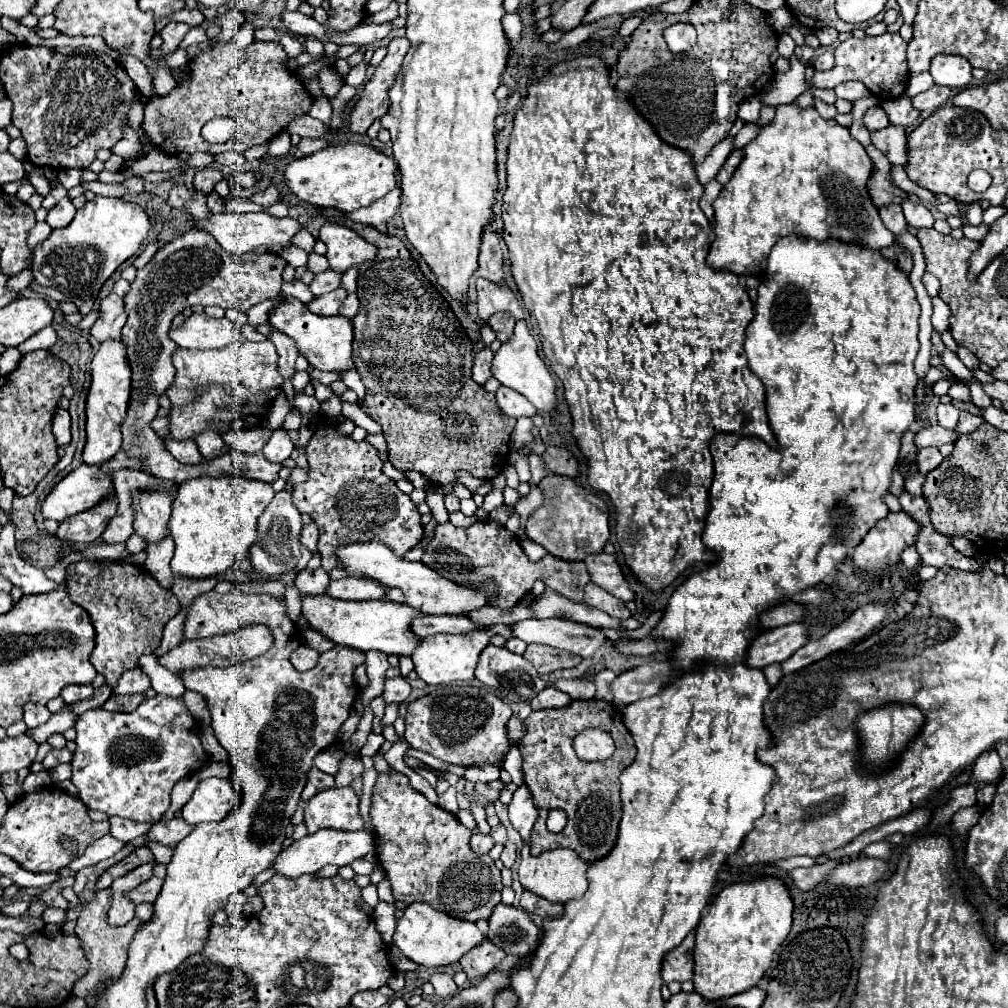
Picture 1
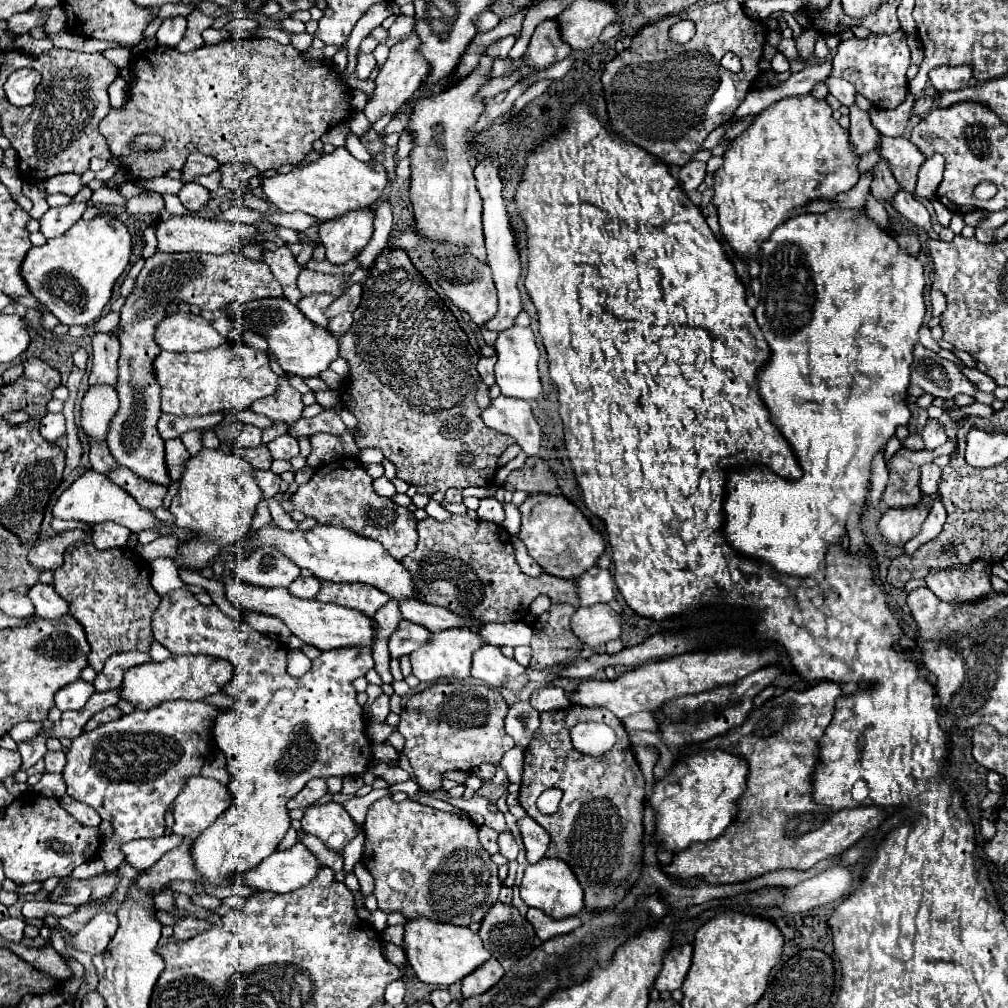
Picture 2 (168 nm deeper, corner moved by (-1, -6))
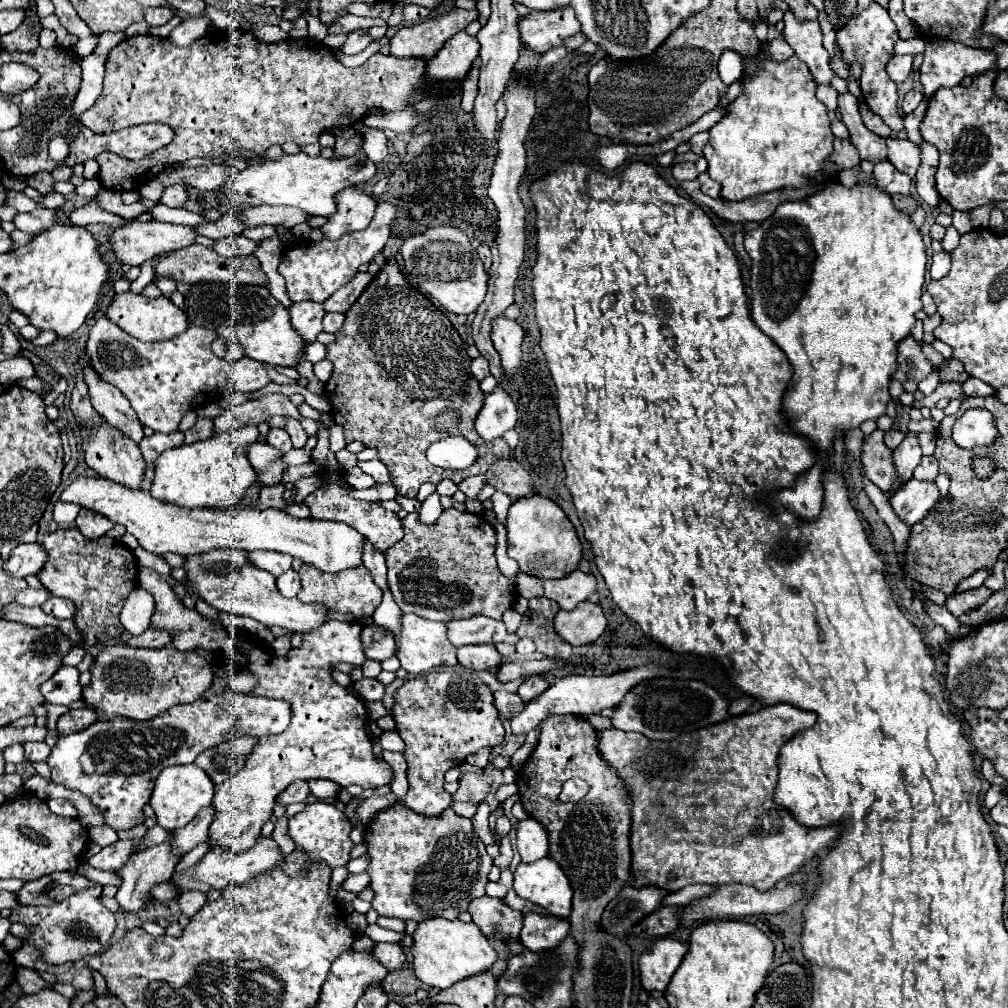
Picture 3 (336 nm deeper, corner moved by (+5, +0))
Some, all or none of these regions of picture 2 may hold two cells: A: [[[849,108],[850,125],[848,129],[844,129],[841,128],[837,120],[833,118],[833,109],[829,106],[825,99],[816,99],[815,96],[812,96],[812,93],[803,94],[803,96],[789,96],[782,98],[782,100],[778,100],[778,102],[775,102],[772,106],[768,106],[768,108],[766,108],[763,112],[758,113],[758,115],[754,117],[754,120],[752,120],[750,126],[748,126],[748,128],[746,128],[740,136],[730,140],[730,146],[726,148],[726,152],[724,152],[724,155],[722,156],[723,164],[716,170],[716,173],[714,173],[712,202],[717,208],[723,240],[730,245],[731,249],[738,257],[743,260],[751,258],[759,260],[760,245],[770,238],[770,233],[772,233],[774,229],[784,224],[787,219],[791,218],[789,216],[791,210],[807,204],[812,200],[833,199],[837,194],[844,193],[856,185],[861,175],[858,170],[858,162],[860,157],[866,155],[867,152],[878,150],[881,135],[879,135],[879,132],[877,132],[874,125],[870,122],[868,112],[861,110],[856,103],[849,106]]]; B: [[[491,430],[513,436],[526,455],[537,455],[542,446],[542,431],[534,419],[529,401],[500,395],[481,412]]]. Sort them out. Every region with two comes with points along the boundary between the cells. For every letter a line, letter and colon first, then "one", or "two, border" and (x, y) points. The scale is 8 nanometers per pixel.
A: two, border (847, 129), (847, 141), (859, 157)
B: one

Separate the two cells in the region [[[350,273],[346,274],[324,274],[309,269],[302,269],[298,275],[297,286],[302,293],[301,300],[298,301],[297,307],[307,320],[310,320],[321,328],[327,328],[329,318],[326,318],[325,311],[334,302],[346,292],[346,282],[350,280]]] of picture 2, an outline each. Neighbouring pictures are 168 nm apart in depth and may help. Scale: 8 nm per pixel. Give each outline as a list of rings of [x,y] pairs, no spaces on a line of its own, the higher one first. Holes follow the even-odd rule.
[[[302,269],[300,275],[298,275],[297,286],[302,293],[302,297],[313,296],[322,294],[322,295],[332,295],[333,298],[337,299],[344,292],[346,292],[346,282],[350,280],[350,273],[346,274],[324,274],[322,272],[316,272],[309,269]]]
[[[317,294],[313,296],[302,297],[298,301],[297,307],[307,320],[310,320],[321,328],[327,328],[329,318],[326,318],[325,311],[334,302],[332,295]]]

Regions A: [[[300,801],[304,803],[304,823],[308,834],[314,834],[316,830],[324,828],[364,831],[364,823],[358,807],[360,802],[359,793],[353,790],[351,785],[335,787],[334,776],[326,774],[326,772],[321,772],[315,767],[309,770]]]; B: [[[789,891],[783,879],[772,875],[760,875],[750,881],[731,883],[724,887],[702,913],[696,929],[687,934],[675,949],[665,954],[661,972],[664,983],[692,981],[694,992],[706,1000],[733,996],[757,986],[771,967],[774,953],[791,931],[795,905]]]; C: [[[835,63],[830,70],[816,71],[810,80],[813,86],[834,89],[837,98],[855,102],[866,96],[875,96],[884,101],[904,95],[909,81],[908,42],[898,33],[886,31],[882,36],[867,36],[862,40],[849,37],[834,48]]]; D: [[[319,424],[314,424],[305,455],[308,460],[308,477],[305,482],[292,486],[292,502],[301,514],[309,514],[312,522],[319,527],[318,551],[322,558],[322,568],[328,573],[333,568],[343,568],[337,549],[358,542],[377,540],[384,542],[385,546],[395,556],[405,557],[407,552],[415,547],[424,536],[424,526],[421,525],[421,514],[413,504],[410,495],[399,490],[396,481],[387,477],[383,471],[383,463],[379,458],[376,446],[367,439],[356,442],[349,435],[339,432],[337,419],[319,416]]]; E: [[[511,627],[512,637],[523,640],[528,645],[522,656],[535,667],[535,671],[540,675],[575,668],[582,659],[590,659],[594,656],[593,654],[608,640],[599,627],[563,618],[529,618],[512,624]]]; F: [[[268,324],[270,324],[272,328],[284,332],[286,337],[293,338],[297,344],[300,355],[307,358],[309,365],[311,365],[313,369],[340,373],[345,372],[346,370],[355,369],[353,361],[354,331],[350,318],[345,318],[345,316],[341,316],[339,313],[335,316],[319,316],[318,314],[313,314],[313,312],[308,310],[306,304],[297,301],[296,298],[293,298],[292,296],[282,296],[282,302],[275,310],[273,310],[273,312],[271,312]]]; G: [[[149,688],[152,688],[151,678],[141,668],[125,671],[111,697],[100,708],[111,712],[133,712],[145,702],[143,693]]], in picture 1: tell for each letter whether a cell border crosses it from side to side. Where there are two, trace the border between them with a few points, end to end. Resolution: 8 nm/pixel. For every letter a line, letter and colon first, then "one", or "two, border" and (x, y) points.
A: two, border (334, 786), (322, 789), (303, 802)
B: two, border (694, 931), (693, 956), (692, 980)
C: two, border (834, 89), (841, 81), (859, 80), (871, 94)
D: one
E: two, border (527, 644), (534, 642), (544, 643), (566, 649), (582, 658)
F: one
G: two, border (142, 693), (127, 693), (112, 694)

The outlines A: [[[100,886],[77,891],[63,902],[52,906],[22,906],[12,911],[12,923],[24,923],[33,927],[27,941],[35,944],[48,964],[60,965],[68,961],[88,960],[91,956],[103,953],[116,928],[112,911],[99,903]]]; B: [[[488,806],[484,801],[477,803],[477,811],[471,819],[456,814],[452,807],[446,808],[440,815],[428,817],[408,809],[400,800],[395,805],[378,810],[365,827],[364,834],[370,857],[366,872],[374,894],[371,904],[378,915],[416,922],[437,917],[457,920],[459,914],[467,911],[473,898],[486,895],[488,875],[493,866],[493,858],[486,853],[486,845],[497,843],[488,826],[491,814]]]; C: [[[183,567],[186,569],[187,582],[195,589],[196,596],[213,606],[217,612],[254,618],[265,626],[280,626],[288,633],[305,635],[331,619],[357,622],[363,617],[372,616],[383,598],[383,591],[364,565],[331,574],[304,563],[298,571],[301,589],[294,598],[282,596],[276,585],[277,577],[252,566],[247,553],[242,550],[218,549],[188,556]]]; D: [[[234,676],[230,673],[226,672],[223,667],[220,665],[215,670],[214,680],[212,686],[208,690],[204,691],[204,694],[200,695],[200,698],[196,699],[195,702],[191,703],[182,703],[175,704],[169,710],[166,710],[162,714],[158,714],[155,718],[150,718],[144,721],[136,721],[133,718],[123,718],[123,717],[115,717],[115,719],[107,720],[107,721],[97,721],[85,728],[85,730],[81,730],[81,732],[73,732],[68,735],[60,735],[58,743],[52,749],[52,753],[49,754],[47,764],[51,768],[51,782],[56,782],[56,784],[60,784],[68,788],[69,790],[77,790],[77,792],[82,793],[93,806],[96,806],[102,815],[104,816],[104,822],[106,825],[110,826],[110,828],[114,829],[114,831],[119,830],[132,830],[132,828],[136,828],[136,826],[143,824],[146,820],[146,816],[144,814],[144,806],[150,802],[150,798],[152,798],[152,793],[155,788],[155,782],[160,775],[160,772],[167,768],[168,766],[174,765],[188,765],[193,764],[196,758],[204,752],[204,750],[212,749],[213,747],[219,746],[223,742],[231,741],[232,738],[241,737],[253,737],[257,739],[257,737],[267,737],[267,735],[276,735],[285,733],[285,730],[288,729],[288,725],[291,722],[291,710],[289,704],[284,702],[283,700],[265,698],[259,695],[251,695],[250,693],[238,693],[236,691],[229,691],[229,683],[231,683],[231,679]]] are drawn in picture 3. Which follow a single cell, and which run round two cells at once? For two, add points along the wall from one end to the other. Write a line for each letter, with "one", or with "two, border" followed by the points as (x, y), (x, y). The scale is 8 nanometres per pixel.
A: one
B: two, border (471, 819), (473, 831), (485, 845)
C: two, border (297, 596), (301, 601), (323, 603), (328, 608), (328, 615), (331, 618)
D: one

